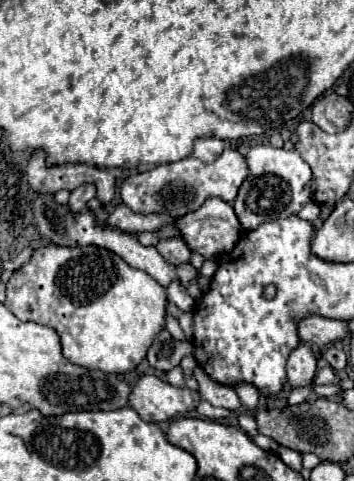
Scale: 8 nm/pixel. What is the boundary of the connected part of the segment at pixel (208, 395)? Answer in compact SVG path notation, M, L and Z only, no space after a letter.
M196 366L193 376L198 381L202 400L208 401L215 407L223 407L231 411L236 411L241 407L234 388L212 381L201 366Z

